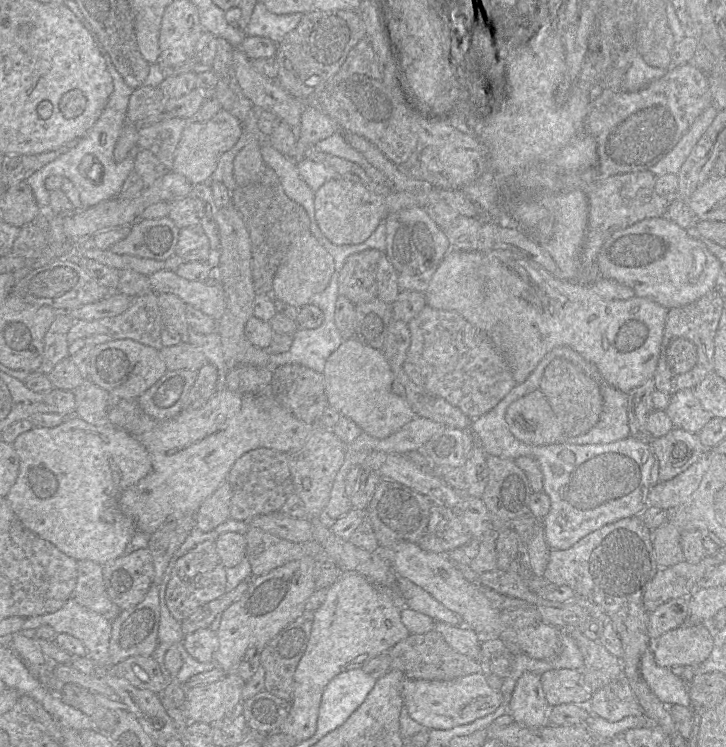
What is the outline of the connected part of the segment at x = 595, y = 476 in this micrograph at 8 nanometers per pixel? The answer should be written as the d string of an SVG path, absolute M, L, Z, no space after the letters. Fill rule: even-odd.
M567 346L556 347L547 353L526 381L517 384L492 410L483 416L473 419L470 431L474 434L476 443L487 455L507 459L517 459L521 456L533 458L539 464L543 474L543 491L549 496L551 506L548 514L541 520L545 531L545 539L551 550L566 550L588 534L614 523L623 518L640 515L648 505L648 494L652 488L651 470L654 464L654 453L650 443L636 440L632 436L607 444L568 444L554 443L546 445L529 445L518 440L510 431L505 416L508 407L519 398L540 389L541 379L546 367L555 358L564 358L581 369L598 384L604 380L597 367L584 359L579 353ZM570 451L575 457L573 463L566 462L562 453Z

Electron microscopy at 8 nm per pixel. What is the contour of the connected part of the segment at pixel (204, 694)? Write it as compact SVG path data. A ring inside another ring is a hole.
M236 673L210 684L196 685L185 693L184 710L190 722L219 724L239 709L244 681Z

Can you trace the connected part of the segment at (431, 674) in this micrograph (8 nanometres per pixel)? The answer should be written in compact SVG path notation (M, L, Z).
M434 630L424 634L410 634L406 639L396 643L389 651L390 668L402 671L406 679L446 681L486 671L486 664L455 651L442 635Z

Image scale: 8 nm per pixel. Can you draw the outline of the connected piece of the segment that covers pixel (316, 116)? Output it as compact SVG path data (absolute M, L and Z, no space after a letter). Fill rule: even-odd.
M305 105L301 125L297 132L296 158L299 165L306 158L306 151L321 140L341 131L339 125L317 108Z

